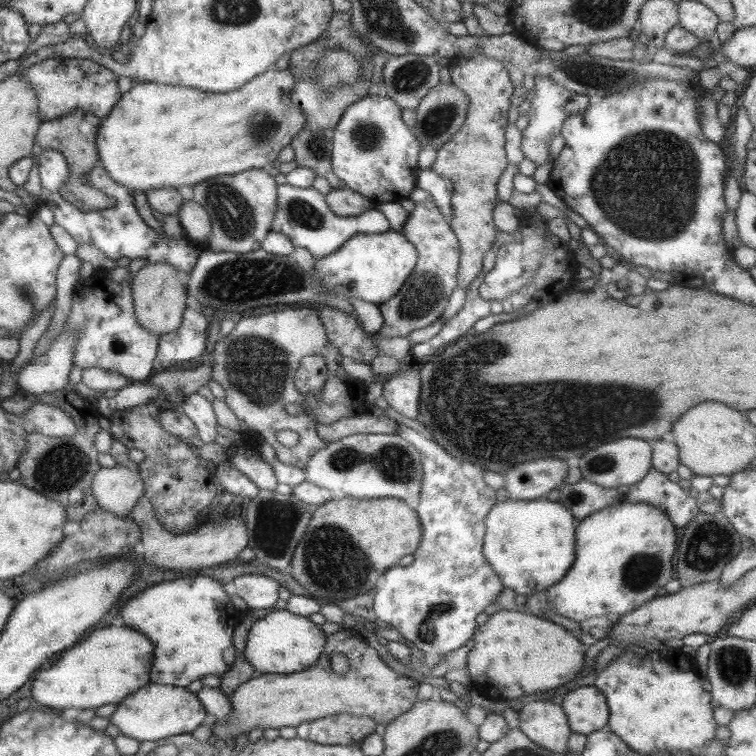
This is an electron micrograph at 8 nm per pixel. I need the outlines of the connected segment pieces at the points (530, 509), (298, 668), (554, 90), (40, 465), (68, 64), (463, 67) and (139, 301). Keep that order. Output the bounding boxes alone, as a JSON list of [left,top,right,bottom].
[[483,497,579,597],[242,609,326,674],[520,76,589,165],[16,388,102,526],[15,56,121,121],[431,52,514,294],[131,262,187,337]]

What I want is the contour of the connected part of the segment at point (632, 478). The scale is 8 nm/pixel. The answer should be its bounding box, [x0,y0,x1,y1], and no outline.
[579,438,651,488]

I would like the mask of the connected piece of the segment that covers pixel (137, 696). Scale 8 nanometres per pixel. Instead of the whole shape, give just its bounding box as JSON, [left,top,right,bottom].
[107,681,206,742]

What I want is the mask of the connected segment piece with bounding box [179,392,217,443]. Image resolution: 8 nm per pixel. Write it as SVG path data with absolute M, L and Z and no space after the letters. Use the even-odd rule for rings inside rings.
M195 392L183 397L179 410L191 420L199 440L203 443L215 440L215 436L217 436L216 418L209 400L206 400Z

